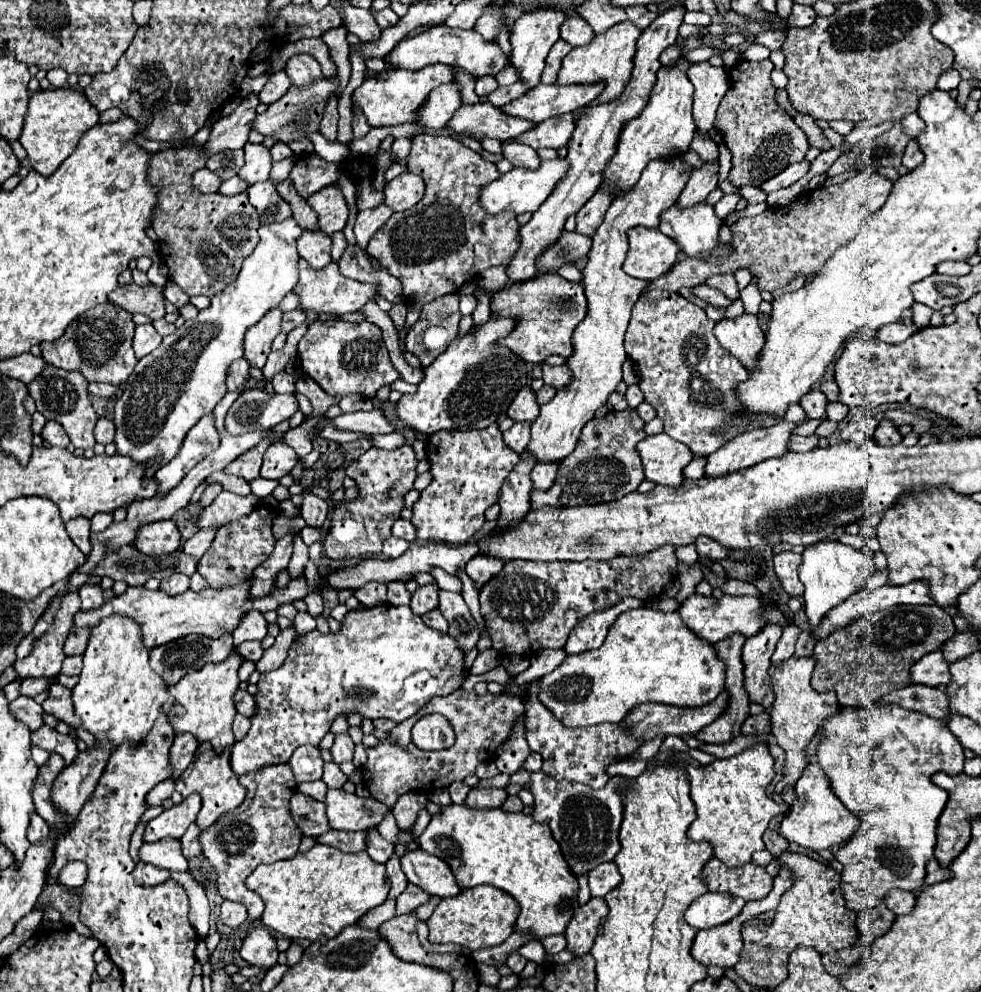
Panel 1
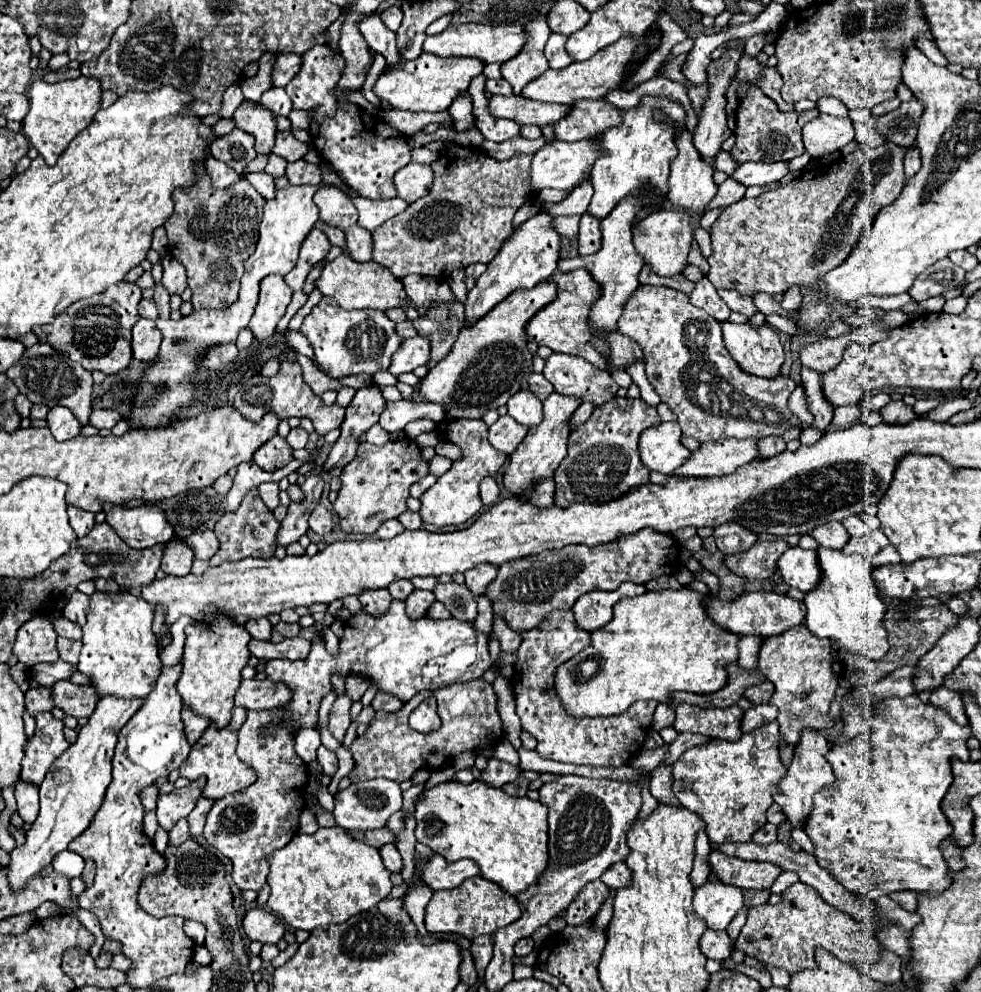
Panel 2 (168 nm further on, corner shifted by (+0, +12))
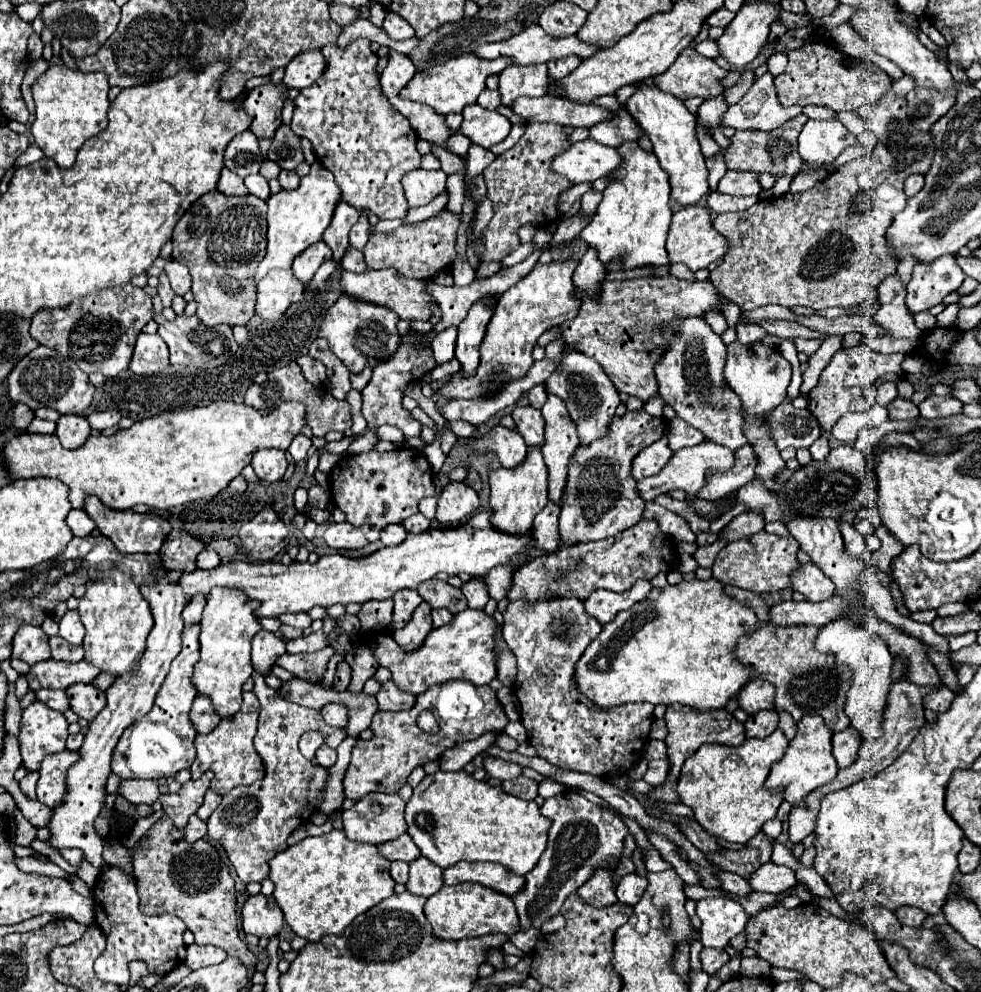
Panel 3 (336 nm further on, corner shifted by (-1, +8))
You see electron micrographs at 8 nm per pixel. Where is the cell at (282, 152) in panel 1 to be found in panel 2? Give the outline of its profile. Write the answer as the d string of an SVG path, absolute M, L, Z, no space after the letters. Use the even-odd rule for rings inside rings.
M278 131L276 133L276 145L272 149L272 153L284 157L286 161L298 161L302 159L306 153L310 151L310 145L294 139L294 135L290 131Z

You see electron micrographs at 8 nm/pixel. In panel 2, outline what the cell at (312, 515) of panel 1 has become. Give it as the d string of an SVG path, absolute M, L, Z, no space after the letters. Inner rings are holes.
M320 503L320 505L316 505L316 511L310 513L308 523L310 523L310 529L312 529L314 533L326 535L326 533L332 531L332 513Z

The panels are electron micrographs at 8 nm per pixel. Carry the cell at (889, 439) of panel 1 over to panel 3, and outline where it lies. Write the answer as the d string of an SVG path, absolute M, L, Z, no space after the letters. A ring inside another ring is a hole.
M895 397L889 405L889 419L893 421L899 421L899 419L907 419L907 421L913 421L919 417L919 409L917 405L911 401L911 399L903 399L903 397Z

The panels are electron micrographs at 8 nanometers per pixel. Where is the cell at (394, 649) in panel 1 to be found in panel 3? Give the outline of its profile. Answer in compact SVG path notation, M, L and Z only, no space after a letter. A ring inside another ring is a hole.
M465 609L463 613L457 613L449 625L433 629L423 645L411 653L403 653L389 633L369 641L369 647L379 665L387 667L393 673L393 681L403 691L419 695L425 693L431 685L441 685L451 679L465 679L473 685L489 685L491 679L497 677L495 633L497 621L491 615L485 611Z

